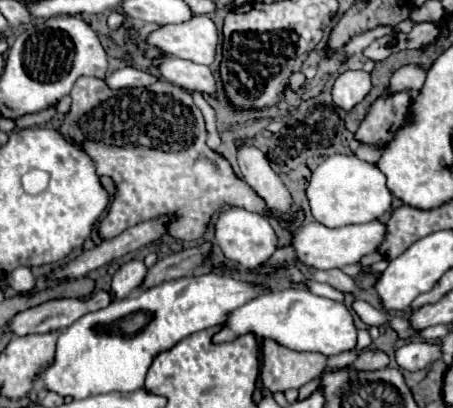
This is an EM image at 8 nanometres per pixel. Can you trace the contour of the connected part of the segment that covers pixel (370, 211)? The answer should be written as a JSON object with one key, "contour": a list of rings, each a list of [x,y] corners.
{"contour":[[[335,154],[325,158],[311,176],[307,196],[313,218],[329,228],[377,220],[391,208],[393,202],[393,194],[385,186],[383,172],[375,164],[359,160],[355,154]]]}

